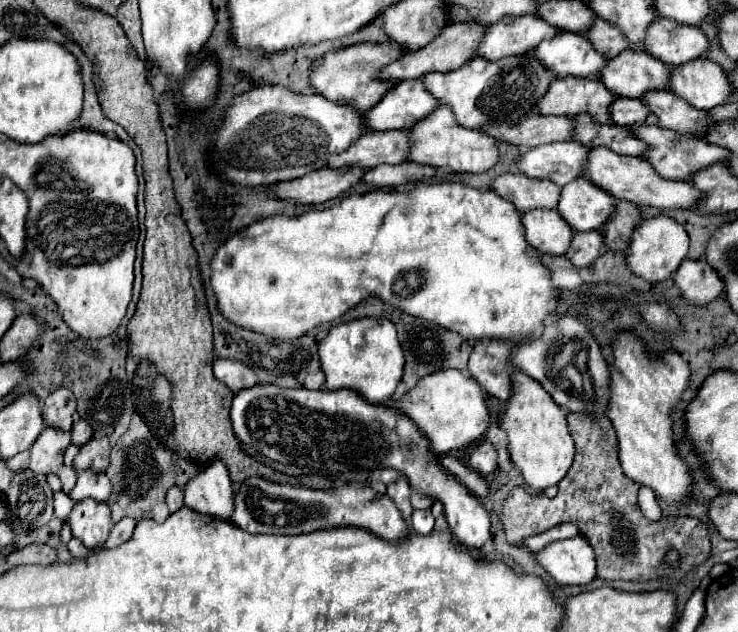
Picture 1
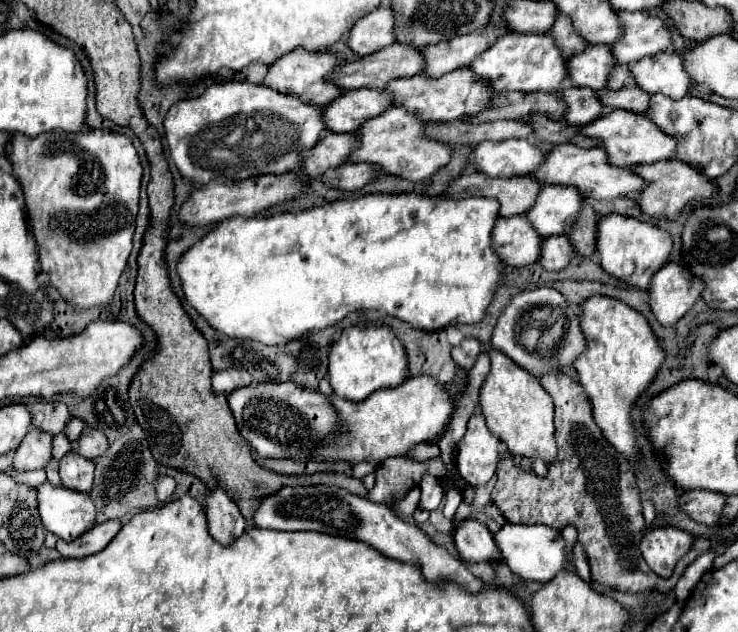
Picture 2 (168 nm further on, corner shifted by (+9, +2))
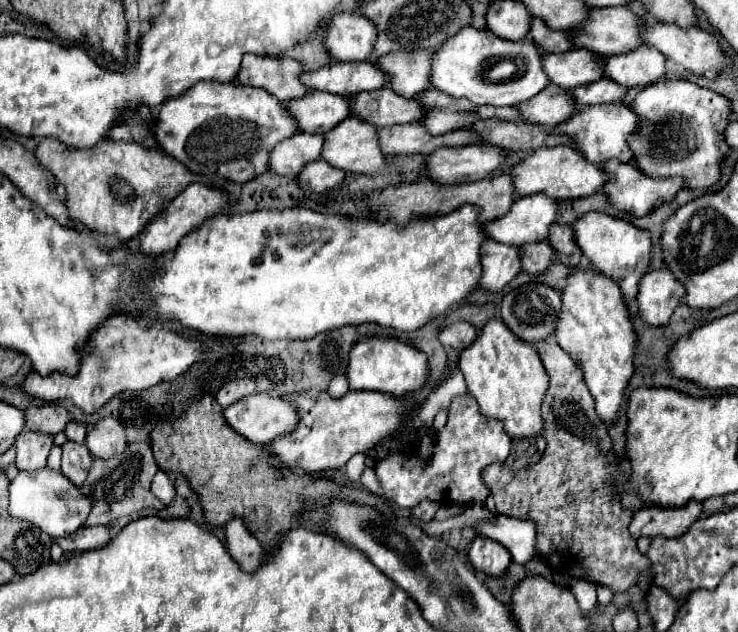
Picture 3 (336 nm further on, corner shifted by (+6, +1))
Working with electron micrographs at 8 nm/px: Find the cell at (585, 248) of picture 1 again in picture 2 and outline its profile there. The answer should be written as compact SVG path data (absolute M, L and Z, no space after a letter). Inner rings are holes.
M554 235L554 237L546 237L542 241L542 257L540 257L540 265L546 271L560 271L570 263L570 257L574 253L574 247L570 245L566 235Z

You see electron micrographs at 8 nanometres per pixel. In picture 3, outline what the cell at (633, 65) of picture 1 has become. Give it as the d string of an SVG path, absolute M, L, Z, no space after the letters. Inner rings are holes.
M573 48L565 54L543 54L549 80L565 90L587 86L605 76L605 60L585 48Z

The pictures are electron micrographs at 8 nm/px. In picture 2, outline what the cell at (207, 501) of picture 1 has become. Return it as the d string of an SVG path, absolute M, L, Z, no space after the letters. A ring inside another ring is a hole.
M220 487L208 491L206 517L210 535L222 545L232 545L246 531L246 521L240 509Z

